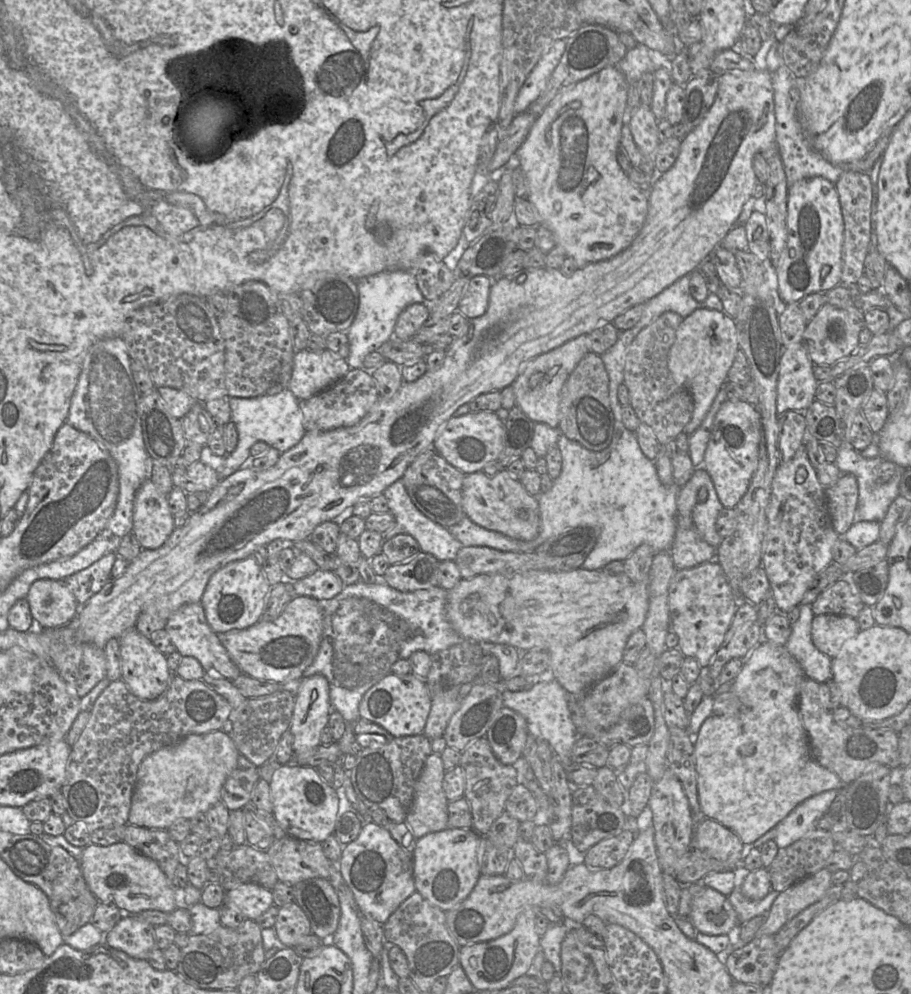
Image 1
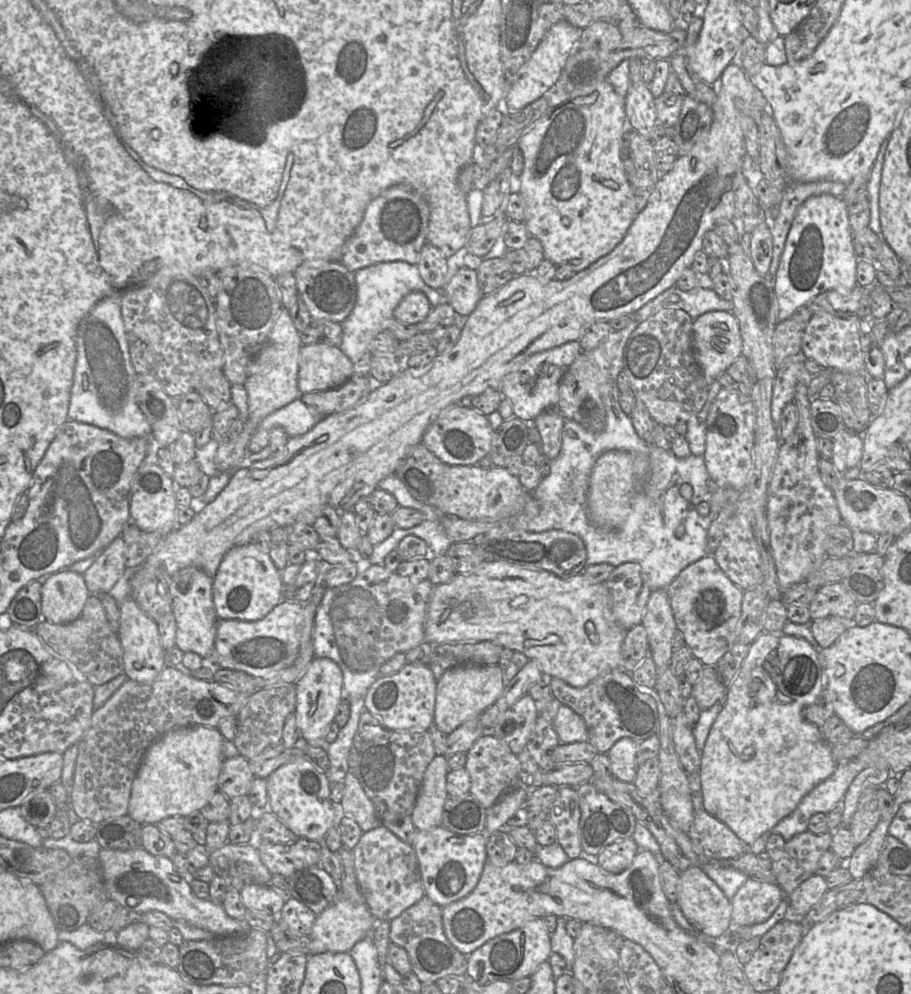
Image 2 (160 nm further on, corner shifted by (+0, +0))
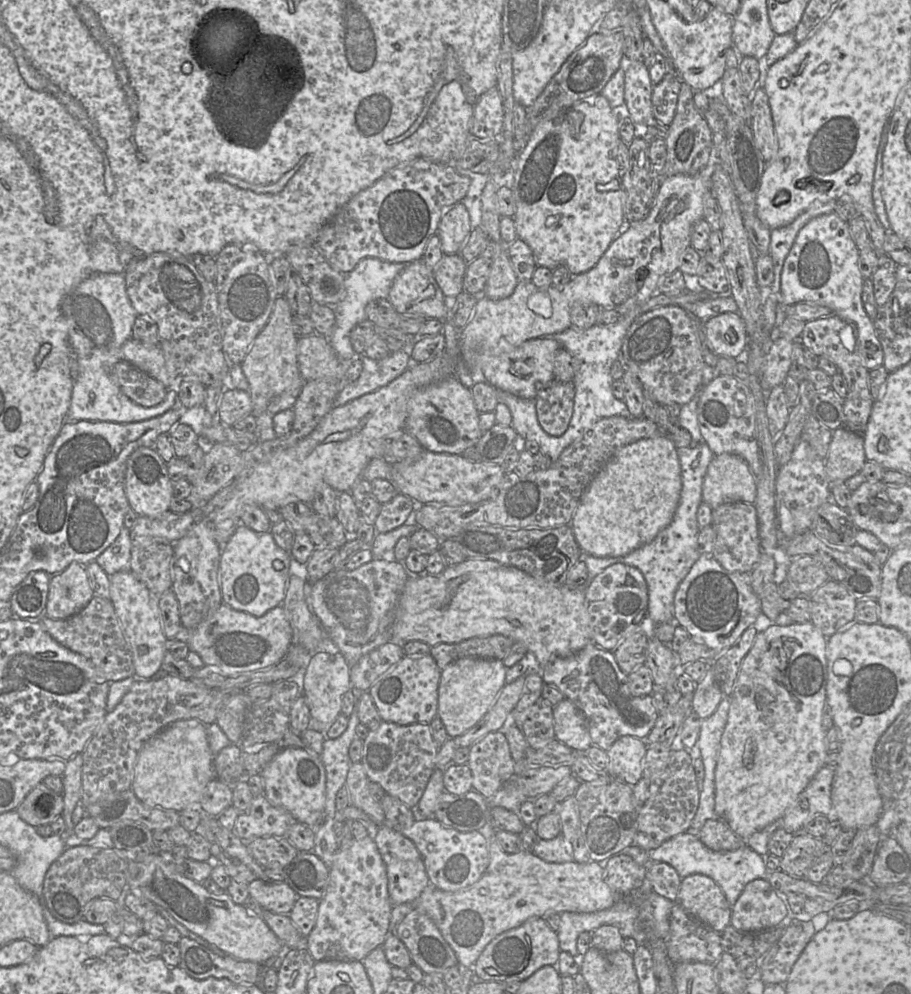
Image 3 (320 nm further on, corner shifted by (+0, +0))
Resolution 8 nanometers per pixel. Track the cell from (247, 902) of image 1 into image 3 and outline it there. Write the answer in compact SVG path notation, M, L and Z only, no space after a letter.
M257 879L248 885L250 896L265 910L276 914L290 914L298 896L286 882Z

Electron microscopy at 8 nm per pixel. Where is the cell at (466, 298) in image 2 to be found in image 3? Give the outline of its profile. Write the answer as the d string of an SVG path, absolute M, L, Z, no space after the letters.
M444 254L434 268L434 278L445 296L456 297L463 291L467 262L460 254Z

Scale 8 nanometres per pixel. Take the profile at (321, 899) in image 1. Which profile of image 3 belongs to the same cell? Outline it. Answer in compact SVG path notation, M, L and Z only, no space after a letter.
M299 852L286 867L287 883L300 897L321 900L327 890L330 868L314 852Z

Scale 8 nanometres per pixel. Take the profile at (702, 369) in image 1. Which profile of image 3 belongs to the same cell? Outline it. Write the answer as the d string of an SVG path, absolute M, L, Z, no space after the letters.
M723 313L704 322L710 350L719 357L741 358L748 345L743 319L736 313Z

